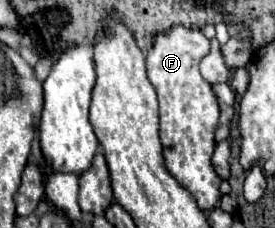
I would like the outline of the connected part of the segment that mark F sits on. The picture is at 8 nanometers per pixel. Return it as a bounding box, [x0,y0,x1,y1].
[147,27,221,211]

